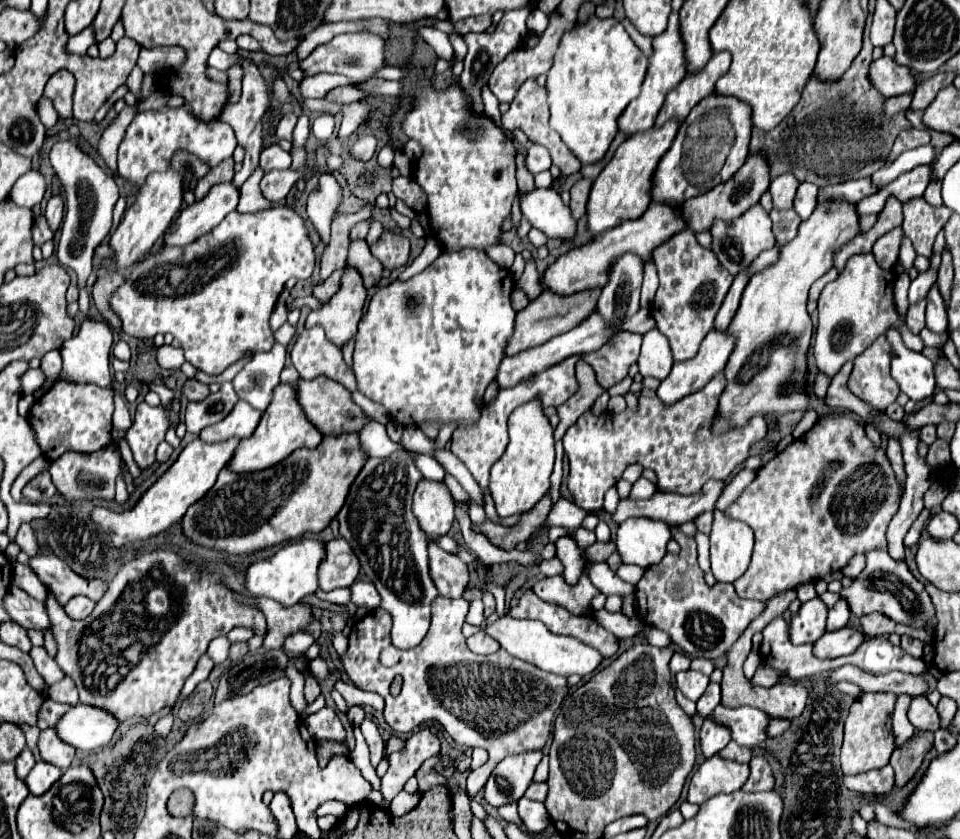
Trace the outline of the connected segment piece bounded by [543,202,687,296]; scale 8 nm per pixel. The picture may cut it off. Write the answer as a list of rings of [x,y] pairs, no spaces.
[[[651,202],[651,206],[647,208],[647,212],[641,218],[621,222],[619,226],[597,234],[589,244],[569,250],[561,258],[557,258],[557,262],[547,268],[547,272],[543,276],[543,284],[561,296],[569,296],[569,294],[575,294],[581,290],[603,288],[609,280],[609,268],[611,268],[611,264],[615,264],[617,256],[621,256],[625,252],[633,252],[633,254],[641,256],[643,262],[647,262],[653,254],[653,248],[657,248],[671,236],[683,232],[685,228],[687,228],[687,224],[685,224],[685,218],[681,216],[681,208],[663,204],[663,202]]]

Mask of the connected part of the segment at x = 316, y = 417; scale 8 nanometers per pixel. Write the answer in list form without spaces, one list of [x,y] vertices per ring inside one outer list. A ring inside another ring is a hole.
[[[319,376],[317,380],[299,380],[297,382],[297,398],[303,404],[307,418],[321,430],[321,434],[343,434],[343,432],[361,432],[369,422],[365,420],[365,412],[351,400],[351,392],[337,384],[335,380],[327,380]]]

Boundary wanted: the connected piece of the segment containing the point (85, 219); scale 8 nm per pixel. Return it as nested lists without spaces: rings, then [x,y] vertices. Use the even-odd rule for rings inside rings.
[[[61,140],[57,142],[51,152],[51,166],[55,168],[57,176],[63,182],[65,188],[65,220],[61,226],[61,240],[57,246],[57,256],[61,266],[71,266],[77,272],[77,284],[81,288],[79,294],[79,308],[87,312],[89,308],[89,294],[85,292],[85,280],[91,274],[91,260],[95,248],[103,242],[103,238],[111,230],[111,220],[113,220],[113,206],[119,198],[117,184],[113,176],[109,176],[91,156],[81,152],[81,148],[71,142],[71,140]]]

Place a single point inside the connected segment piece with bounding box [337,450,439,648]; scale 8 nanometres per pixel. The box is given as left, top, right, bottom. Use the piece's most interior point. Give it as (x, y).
(377, 521)

